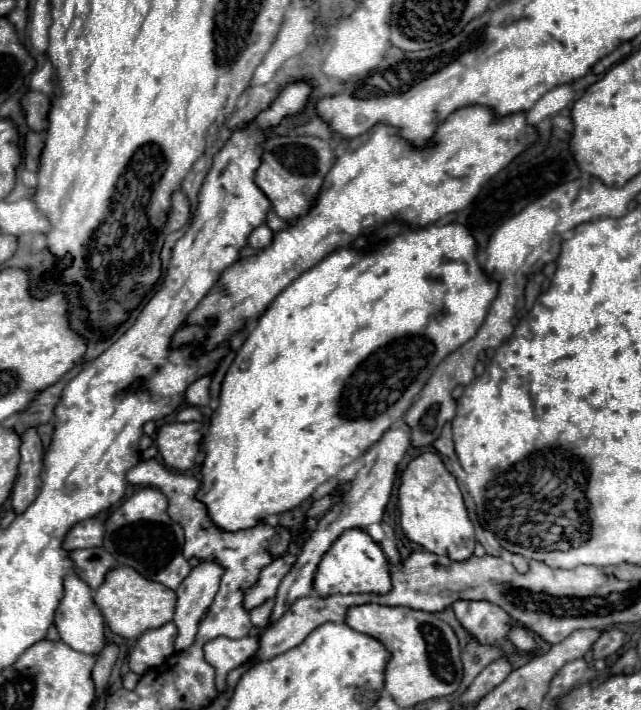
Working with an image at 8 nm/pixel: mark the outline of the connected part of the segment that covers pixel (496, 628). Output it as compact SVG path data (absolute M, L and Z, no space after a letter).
M458 599L452 605L462 627L480 639L480 643L498 643L498 639L506 637L508 627L514 619L490 601L466 601Z

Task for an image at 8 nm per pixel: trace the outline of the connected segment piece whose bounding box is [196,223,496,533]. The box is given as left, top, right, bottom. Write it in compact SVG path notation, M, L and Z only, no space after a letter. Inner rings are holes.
M390 223L390 225L382 227L374 237L380 241L384 239L386 243L374 251L364 251L364 237L360 237L352 247L334 251L332 255L322 259L316 267L308 269L298 279L294 279L272 301L272 305L262 313L256 329L246 337L244 345L236 353L236 357L222 381L220 405L212 413L210 429L208 429L206 437L202 439L202 451L204 451L204 463L200 469L202 485L196 493L196 499L206 505L208 517L214 523L214 527L218 527L222 531L230 531L230 533L250 529L250 527L256 527L258 523L262 523L268 515L278 515L278 513L290 511L290 509L298 507L300 503L304 503L306 499L310 499L312 493L316 491L316 487L330 481L332 477L336 477L340 473L340 469L344 465L358 459L368 447L372 447L372 443L376 443L384 435L384 431L388 427L392 427L406 413L406 409L412 405L414 397L422 391L422 387L426 385L428 377L432 375L432 371L440 363L440 359L444 359L450 351L454 351L456 347L462 345L462 341L464 341L462 323L468 323L466 315L472 315L472 317L480 315L480 325L482 325L482 321L488 313L488 307L490 307L492 299L496 297L496 283L480 271L480 267L476 263L476 243L466 227L462 227L458 223L450 223L450 225L442 225L442 227L432 225L432 227L424 227L420 231L414 231L410 227ZM438 323L446 325L446 329L448 329L446 333L450 333L448 337L438 337L438 333L436 333Z

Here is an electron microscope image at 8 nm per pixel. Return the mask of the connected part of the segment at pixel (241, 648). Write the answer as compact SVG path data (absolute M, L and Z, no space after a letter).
M246 635L242 639L216 637L204 645L206 661L216 669L218 689L224 689L224 675L228 675L228 671L236 669L240 663L252 659L258 647L260 647L260 639L252 635Z

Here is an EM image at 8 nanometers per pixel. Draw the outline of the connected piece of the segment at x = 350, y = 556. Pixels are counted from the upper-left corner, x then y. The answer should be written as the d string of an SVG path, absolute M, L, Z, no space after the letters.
M348 529L344 531L332 547L324 553L318 565L318 579L314 579L314 589L318 595L334 595L334 593L376 593L386 595L392 589L390 581L390 563L382 551L382 547L364 531L364 529Z

